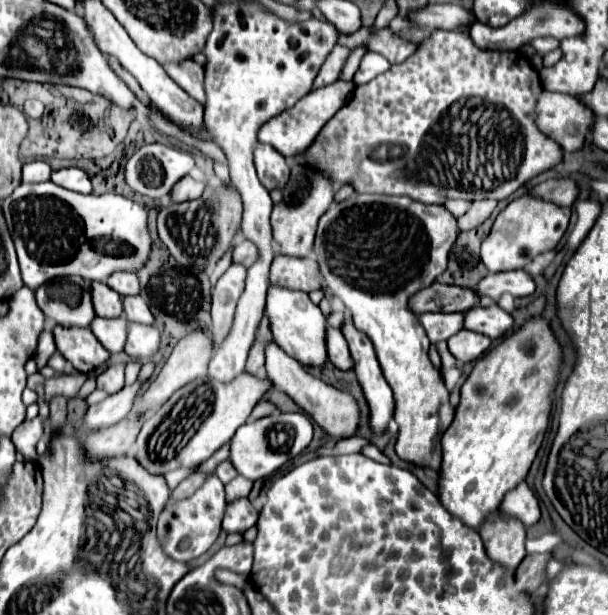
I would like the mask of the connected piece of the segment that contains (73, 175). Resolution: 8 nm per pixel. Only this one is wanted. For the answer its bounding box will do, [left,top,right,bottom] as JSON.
[50,167,92,193]

